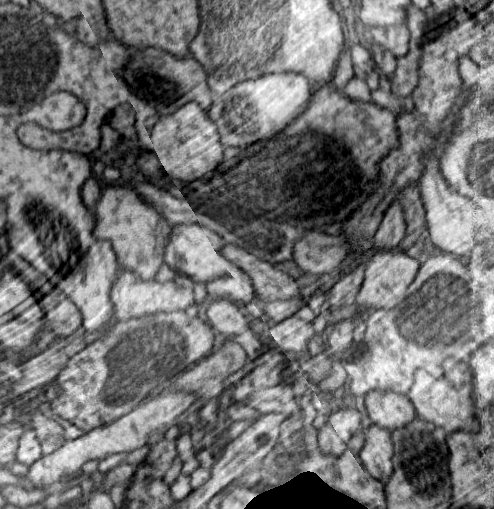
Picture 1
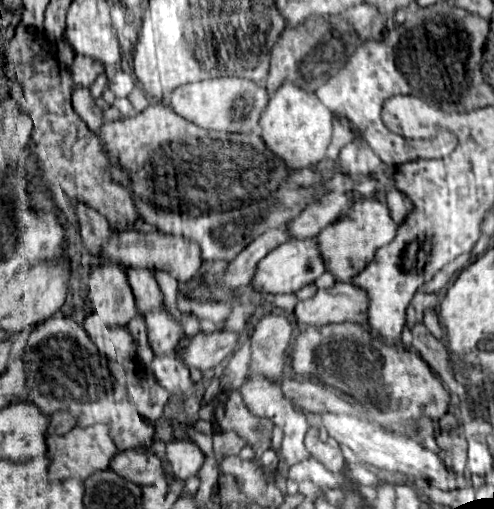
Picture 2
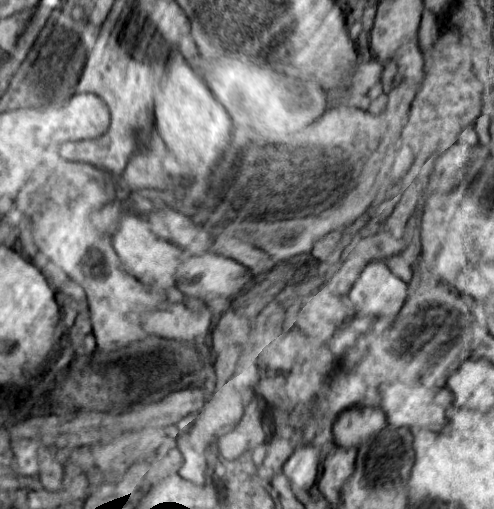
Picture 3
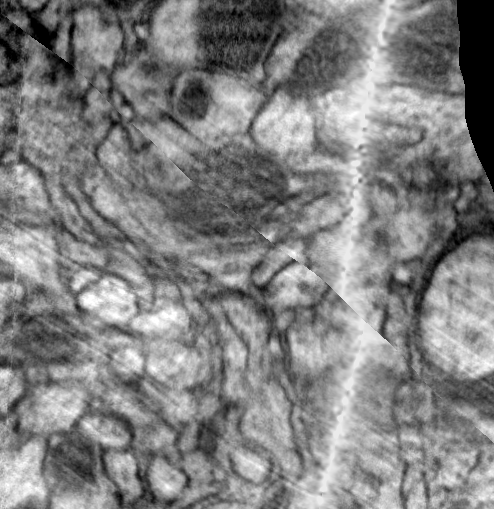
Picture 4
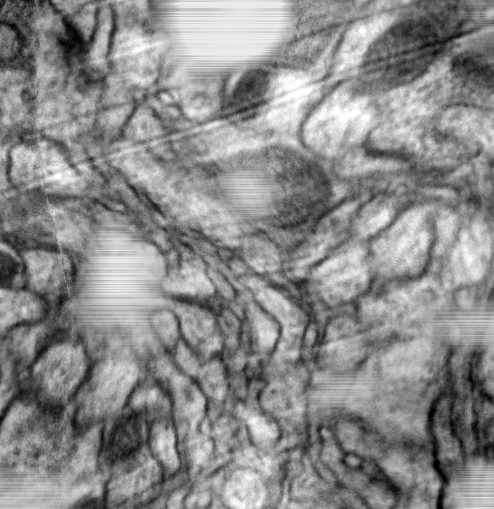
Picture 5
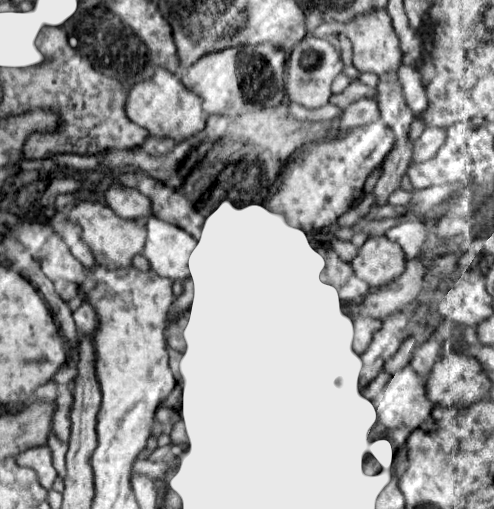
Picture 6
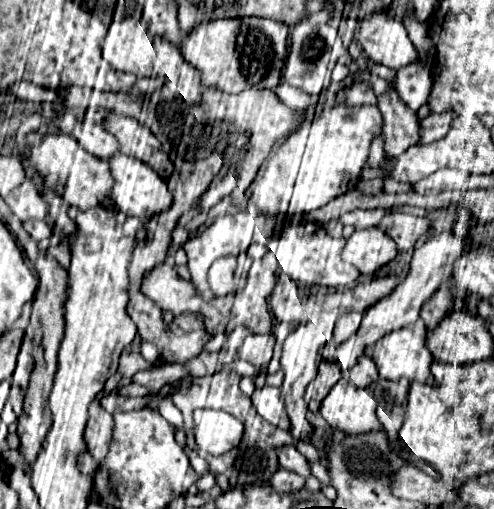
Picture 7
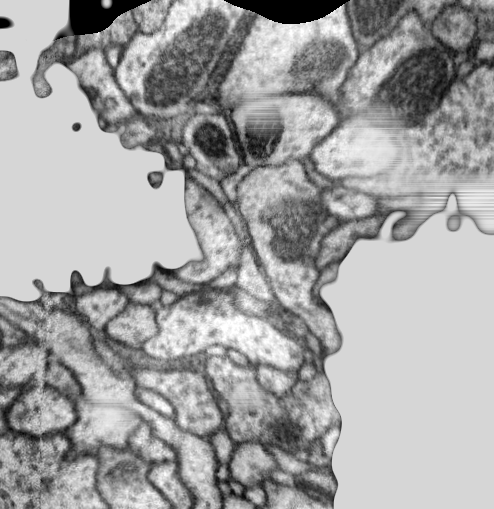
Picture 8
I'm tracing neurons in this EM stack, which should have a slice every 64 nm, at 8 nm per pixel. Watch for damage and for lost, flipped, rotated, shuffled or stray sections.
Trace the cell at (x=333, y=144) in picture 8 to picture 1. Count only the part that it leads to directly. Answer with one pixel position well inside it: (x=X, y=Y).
(x=183, y=146)

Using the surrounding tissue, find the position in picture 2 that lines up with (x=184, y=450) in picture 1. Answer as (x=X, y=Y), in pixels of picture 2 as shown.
(x=311, y=463)

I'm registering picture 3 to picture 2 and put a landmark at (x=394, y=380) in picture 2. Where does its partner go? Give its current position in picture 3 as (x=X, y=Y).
(x=105, y=383)

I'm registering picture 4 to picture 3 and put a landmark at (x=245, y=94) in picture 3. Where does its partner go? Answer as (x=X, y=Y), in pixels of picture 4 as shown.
(x=231, y=110)

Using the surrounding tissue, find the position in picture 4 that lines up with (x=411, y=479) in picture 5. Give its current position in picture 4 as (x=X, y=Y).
(x=381, y=466)

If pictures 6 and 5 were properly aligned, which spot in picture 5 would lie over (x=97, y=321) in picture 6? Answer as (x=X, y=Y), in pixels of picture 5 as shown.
(x=436, y=336)

